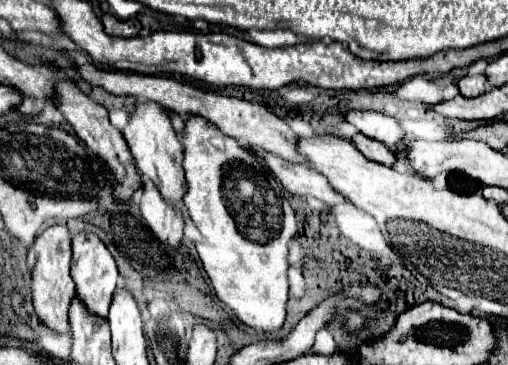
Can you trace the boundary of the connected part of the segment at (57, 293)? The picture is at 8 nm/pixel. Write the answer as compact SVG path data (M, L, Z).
M51 226L35 238L33 246L29 248L29 268L33 276L33 306L37 316L51 330L67 334L67 310L75 292L71 278L71 234L65 226Z

